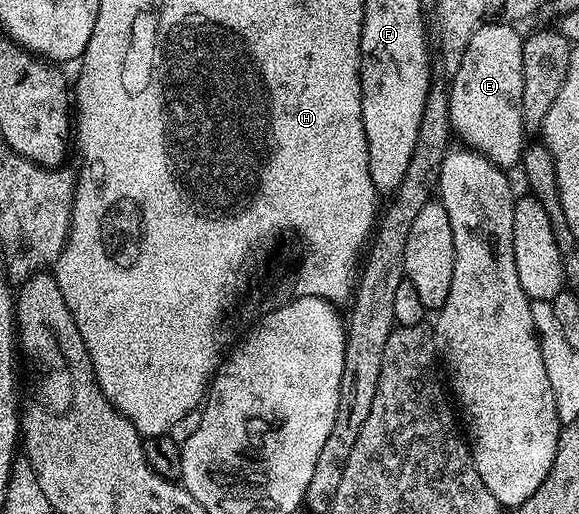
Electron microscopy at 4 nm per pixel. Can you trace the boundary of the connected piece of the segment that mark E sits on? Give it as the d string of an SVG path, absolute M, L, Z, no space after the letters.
M491 20L473 31L473 39L469 39L469 47L465 47L465 55L461 55L461 63L450 78L449 119L454 136L459 136L466 148L476 149L500 167L518 166L525 148L521 111L524 34L518 33L514 24Z

